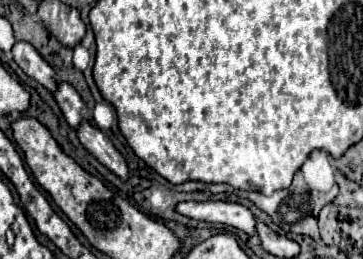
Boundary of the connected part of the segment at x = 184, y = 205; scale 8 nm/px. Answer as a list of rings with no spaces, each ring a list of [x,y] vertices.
[[[180,202],[176,210],[196,220],[222,222],[246,232],[248,236],[254,236],[254,238],[258,236],[258,232],[254,232],[256,216],[252,214],[250,208],[238,202]]]

